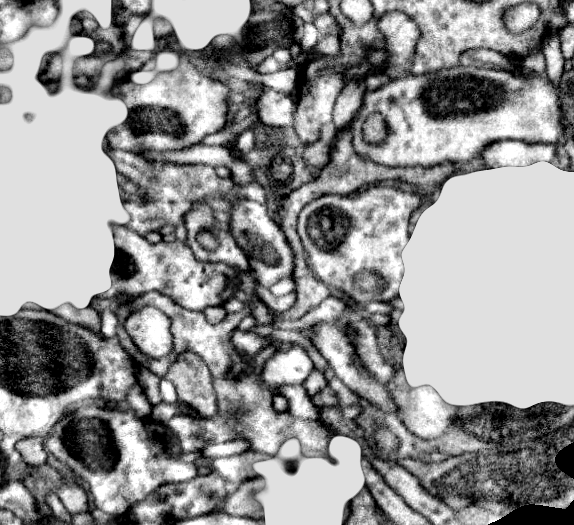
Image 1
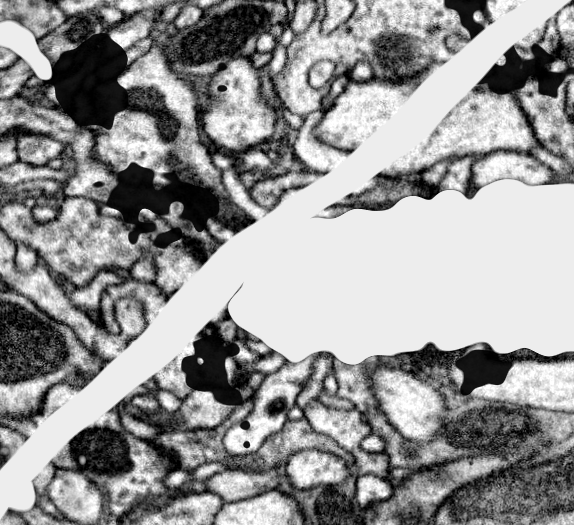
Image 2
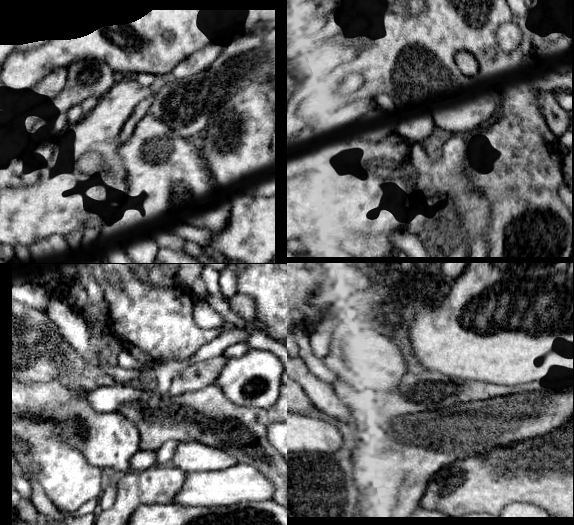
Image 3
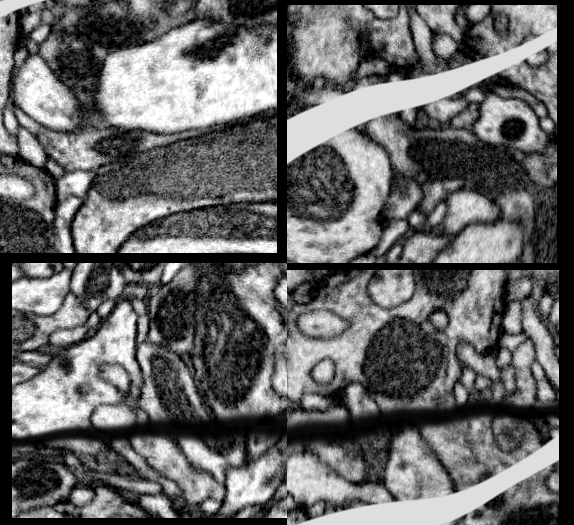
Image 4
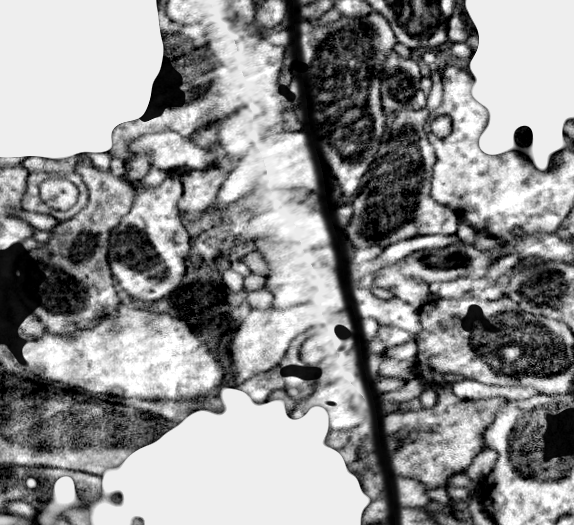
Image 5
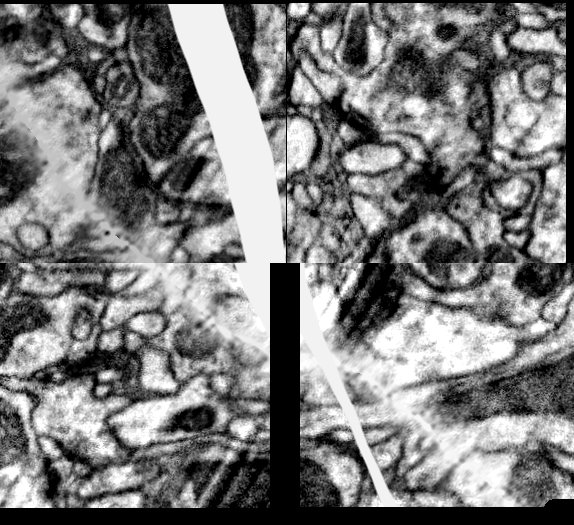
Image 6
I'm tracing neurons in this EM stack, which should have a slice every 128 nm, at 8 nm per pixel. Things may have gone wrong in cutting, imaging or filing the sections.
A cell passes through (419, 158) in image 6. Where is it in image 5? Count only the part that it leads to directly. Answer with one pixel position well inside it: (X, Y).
(134, 168)

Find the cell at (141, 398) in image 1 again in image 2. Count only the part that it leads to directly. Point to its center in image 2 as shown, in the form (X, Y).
(144, 403)

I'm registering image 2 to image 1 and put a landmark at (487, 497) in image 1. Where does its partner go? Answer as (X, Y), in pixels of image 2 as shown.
(500, 511)

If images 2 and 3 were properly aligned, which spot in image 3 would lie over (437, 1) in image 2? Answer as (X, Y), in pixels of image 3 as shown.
(451, 17)

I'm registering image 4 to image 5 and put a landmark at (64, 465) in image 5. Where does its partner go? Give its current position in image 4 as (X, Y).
(212, 207)

